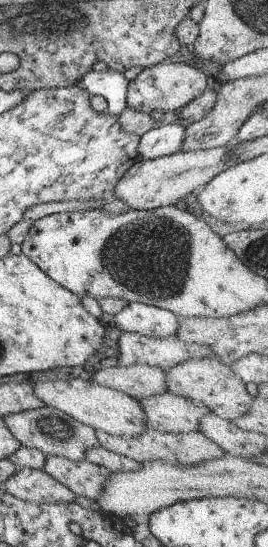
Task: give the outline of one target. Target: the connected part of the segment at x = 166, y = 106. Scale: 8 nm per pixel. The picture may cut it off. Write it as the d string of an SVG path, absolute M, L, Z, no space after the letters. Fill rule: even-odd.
M160 63L144 70L128 83L127 107L134 111L150 114L151 111L162 113L186 111L188 106L200 98L208 88L205 73L185 63Z

